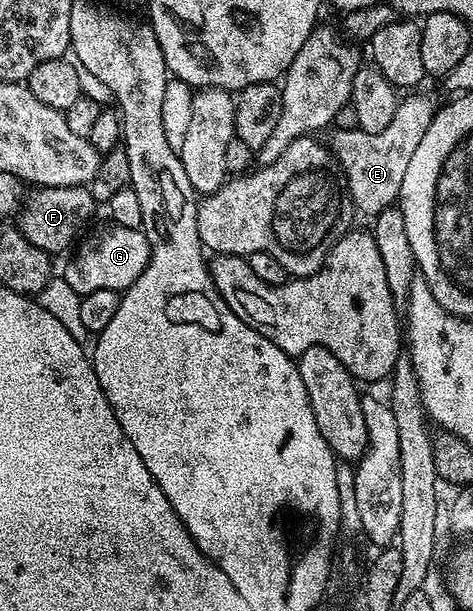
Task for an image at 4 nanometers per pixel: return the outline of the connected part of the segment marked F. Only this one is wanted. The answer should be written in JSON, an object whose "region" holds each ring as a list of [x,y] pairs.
{"region":[[[74,185],[73,187],[35,187],[26,194],[17,214],[17,228],[23,238],[34,249],[45,251],[48,255],[63,253],[76,244],[75,236],[79,228],[94,215],[97,210],[96,201],[90,188]]]}

